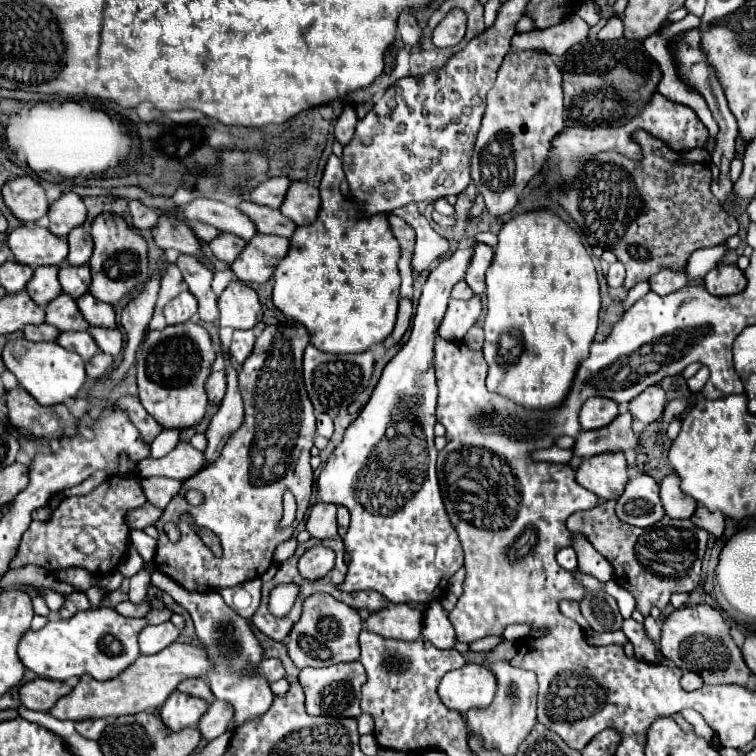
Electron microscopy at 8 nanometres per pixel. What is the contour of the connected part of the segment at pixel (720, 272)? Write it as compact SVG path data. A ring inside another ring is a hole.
M717 264L705 274L705 288L713 296L729 296L735 292L743 292L745 286L747 286L747 278L737 266Z

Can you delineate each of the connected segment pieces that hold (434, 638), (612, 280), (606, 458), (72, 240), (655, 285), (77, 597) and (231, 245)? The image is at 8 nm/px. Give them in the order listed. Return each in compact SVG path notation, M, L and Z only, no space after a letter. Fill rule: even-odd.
M433 600L427 604L425 610L425 622L423 622L423 632L421 636L425 640L429 640L433 646L437 648L453 648L457 638L455 638L455 630L453 624L447 618L447 612L443 610L443 606Z
M615 262L609 266L609 272L607 272L607 284L611 288L617 288L617 286L623 286L623 280L625 280L625 268L621 262Z
M597 454L587 458L575 480L601 500L617 500L627 484L627 464L623 454Z
M85 226L73 228L67 234L67 244L69 244L67 262L71 262L73 266L83 266L83 264L89 262L91 250L93 250L93 242L91 242L91 236L89 236Z
M663 268L659 274L655 274L651 280L651 290L659 292L659 294L671 294L679 288L683 288L687 284L687 272L677 272L671 268Z
M77 592L77 594L71 594L71 596L67 596L67 600L65 600L65 606L57 612L57 616L59 618L71 618L75 612L79 612L79 610L87 610L87 608L91 608L91 604L89 604L89 600L81 594L81 592Z
M227 232L221 234L219 238L215 238L215 240L209 244L213 256L219 258L221 262L227 262L227 264L231 264L231 262L243 252L245 246L247 246L245 240L241 240L239 236L227 234Z

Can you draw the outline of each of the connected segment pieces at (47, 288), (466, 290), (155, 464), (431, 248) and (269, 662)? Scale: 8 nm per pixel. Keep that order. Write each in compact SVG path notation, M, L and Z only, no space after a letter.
M41 266L33 272L31 282L27 282L25 290L37 306L47 306L47 302L59 296L61 286L57 280L57 270L59 268L55 266Z
M457 282L453 292L451 292L451 298L459 298L459 300L469 300L473 296L473 290L467 286L467 282Z
M179 440L177 446L165 454L163 458L145 458L137 464L139 476L165 476L165 478L177 478L185 480L199 472L199 466L203 462L203 452L197 452L189 442Z
M417 204L397 208L393 214L415 230L415 250L411 258L411 268L415 274L427 272L435 260L449 252L449 242L431 228L427 218L417 210Z
M265 658L257 668L269 682L277 682L285 676L285 668L277 658Z

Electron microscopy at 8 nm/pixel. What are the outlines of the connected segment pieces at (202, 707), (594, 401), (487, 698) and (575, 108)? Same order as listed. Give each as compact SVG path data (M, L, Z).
M175 690L175 694L171 694L167 698L167 702L161 706L159 716L167 724L167 728L177 732L177 730L195 726L199 722L199 718L207 712L207 708L209 708L209 704L203 702L201 698Z
M589 398L581 412L579 412L579 422L583 430L599 430L607 426L609 422L615 420L617 416L617 404L607 398Z
M465 664L463 668L451 670L443 676L443 680L439 684L439 698L445 702L447 708L459 710L461 714L465 714L469 708L489 706L493 700L493 694L495 694L495 686L497 686L497 682L489 668L485 668L483 664Z
M625 38L613 42L585 40L581 44L575 44L567 54L563 54L559 70L563 74L567 122L571 126L587 126L587 116L581 116L579 110L583 104L587 104L589 98L595 96L599 96L601 128L619 128L631 122L639 114L639 110L651 100L661 80L661 70L651 60L647 50L643 46L635 46L635 42L627 42Z

